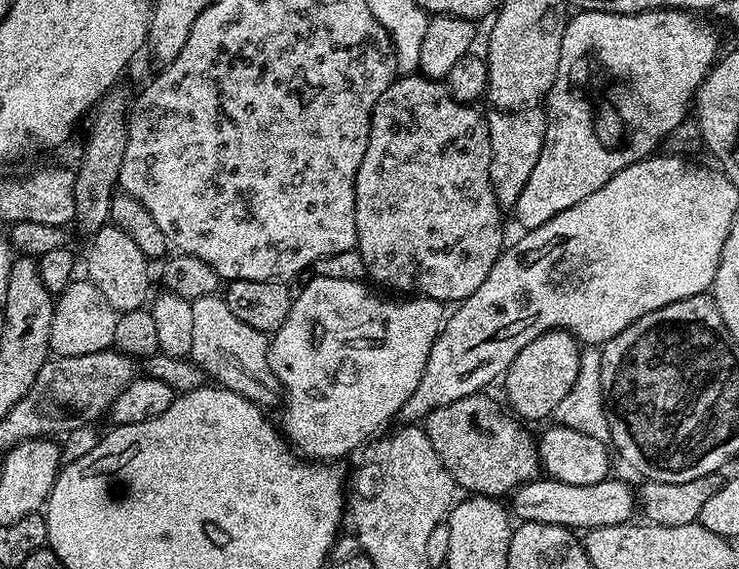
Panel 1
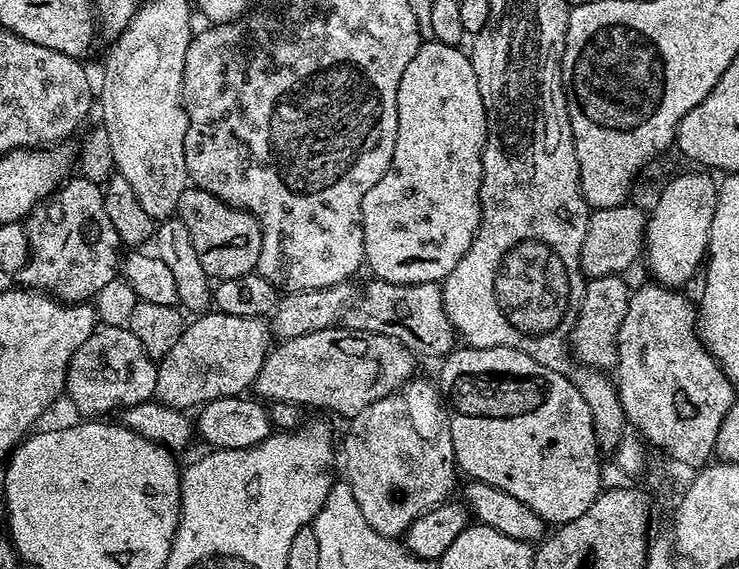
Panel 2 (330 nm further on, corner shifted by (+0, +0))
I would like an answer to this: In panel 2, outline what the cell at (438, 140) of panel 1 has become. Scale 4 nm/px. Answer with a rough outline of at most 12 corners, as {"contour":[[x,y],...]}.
{"contour":[[463,47],[398,82],[390,166],[362,198],[364,258],[442,282],[480,225],[488,141]]}

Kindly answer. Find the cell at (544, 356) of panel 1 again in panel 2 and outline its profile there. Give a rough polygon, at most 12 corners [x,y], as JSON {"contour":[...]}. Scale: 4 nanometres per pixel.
{"contour":[[623,275],[584,286],[570,352],[583,367],[608,370],[626,318]]}

